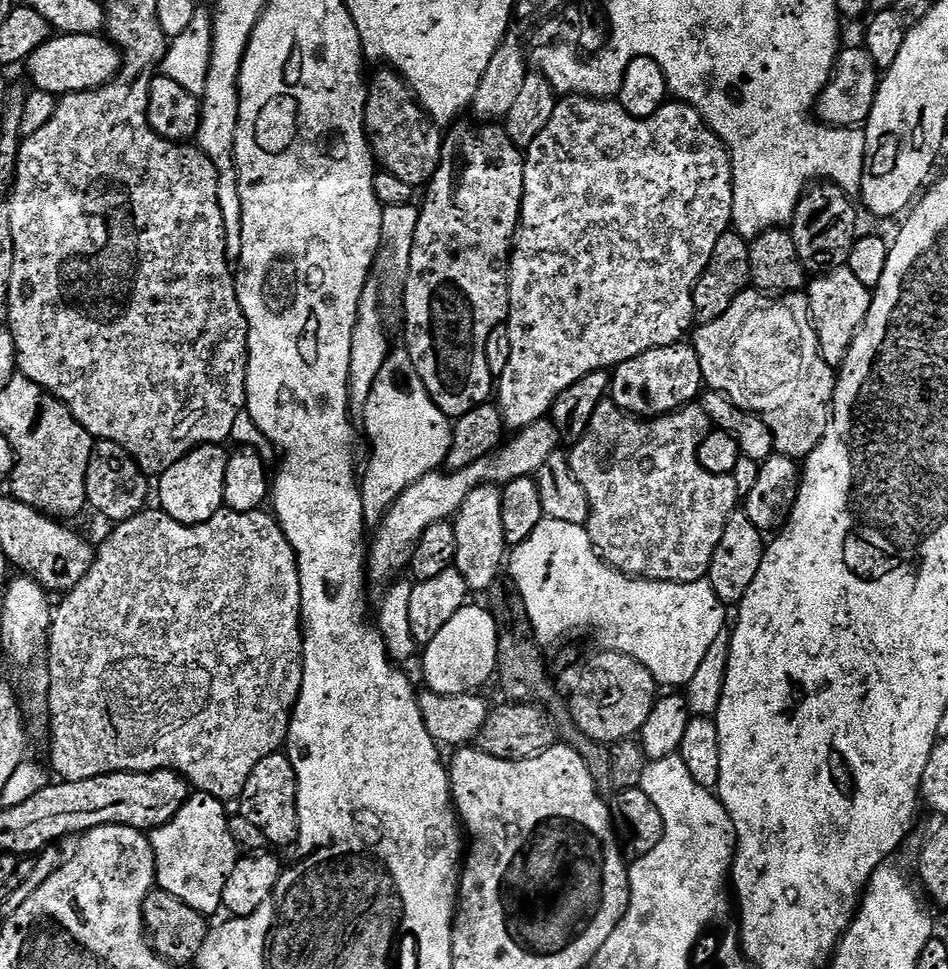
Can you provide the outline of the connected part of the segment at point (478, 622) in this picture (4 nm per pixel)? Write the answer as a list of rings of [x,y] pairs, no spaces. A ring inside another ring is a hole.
[[[475,602],[469,603],[467,606],[460,608],[458,614],[454,614],[454,618],[450,618],[450,622],[446,622],[446,626],[442,626],[442,630],[438,630],[438,634],[434,634],[434,638],[427,641],[425,650],[422,652],[422,660],[424,656],[424,680],[431,691],[436,692],[440,696],[466,696],[476,694],[481,691],[480,687],[487,682],[488,679],[497,675],[496,659],[500,653],[500,645],[502,643],[502,632],[496,629],[497,617],[493,615],[487,607],[479,608]]]

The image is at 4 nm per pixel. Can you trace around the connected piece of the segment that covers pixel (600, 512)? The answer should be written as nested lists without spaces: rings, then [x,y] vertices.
[[[608,398],[600,403],[598,410],[594,410],[594,418],[590,418],[584,437],[571,445],[572,456],[567,457],[567,462],[572,468],[572,476],[578,478],[582,490],[586,490],[588,501],[592,507],[592,514],[588,517],[586,525],[588,536],[595,544],[597,552],[608,561],[611,568],[617,568],[625,576],[635,576],[642,580],[661,580],[667,584],[689,584],[707,577],[714,558],[714,550],[718,550],[718,542],[722,542],[722,530],[726,530],[726,522],[732,513],[737,511],[738,501],[741,499],[740,491],[736,488],[732,475],[715,476],[702,470],[702,466],[698,462],[698,450],[704,439],[713,431],[714,425],[711,418],[706,414],[706,410],[696,402],[681,408],[679,412],[672,412],[668,416],[653,416],[651,418],[641,418],[630,412],[623,412]]]

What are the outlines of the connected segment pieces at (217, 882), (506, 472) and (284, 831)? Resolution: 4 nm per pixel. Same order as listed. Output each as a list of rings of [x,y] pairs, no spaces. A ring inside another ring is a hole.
[[[195,793],[170,823],[149,831],[154,850],[156,883],[163,892],[186,902],[206,918],[223,909],[226,882],[240,859],[240,851],[230,833],[227,805],[212,795]]]
[[[548,418],[519,429],[513,436],[516,437],[513,440],[511,437],[486,458],[458,472],[434,471],[408,488],[401,496],[395,497],[393,504],[396,505],[385,514],[376,537],[373,540],[371,537],[370,540],[366,576],[371,583],[373,580],[376,584],[387,585],[395,572],[400,572],[403,568],[405,571],[411,565],[416,544],[426,529],[434,526],[434,522],[455,517],[462,502],[466,502],[466,498],[475,488],[481,485],[503,486],[523,476],[535,477],[537,470],[548,463],[552,456],[557,455],[559,448],[556,447],[561,447],[562,444],[560,432]]]
[[[283,751],[272,752],[250,774],[244,787],[244,793],[238,801],[239,815],[246,817],[262,834],[266,834],[269,845],[293,844],[300,839],[300,823],[298,822],[298,786],[294,766],[288,761]]]

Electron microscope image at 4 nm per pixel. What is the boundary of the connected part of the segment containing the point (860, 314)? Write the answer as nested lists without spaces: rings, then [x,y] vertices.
[[[845,266],[835,268],[826,276],[815,277],[807,285],[806,303],[812,325],[816,327],[820,353],[824,356],[825,362],[833,366],[843,364],[852,340],[864,324],[866,314],[870,310],[872,292],[866,286],[862,286],[862,282],[858,282],[858,278],[854,278],[852,271]]]

